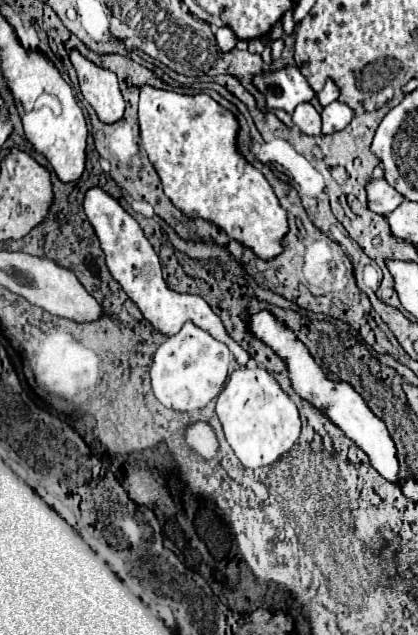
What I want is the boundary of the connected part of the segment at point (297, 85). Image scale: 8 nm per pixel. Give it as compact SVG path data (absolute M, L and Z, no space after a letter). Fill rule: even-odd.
M286 66L276 72L266 70L262 74L254 74L250 82L256 90L264 94L266 108L272 110L280 108L292 114L298 104L310 102L314 98L314 90L296 66Z

